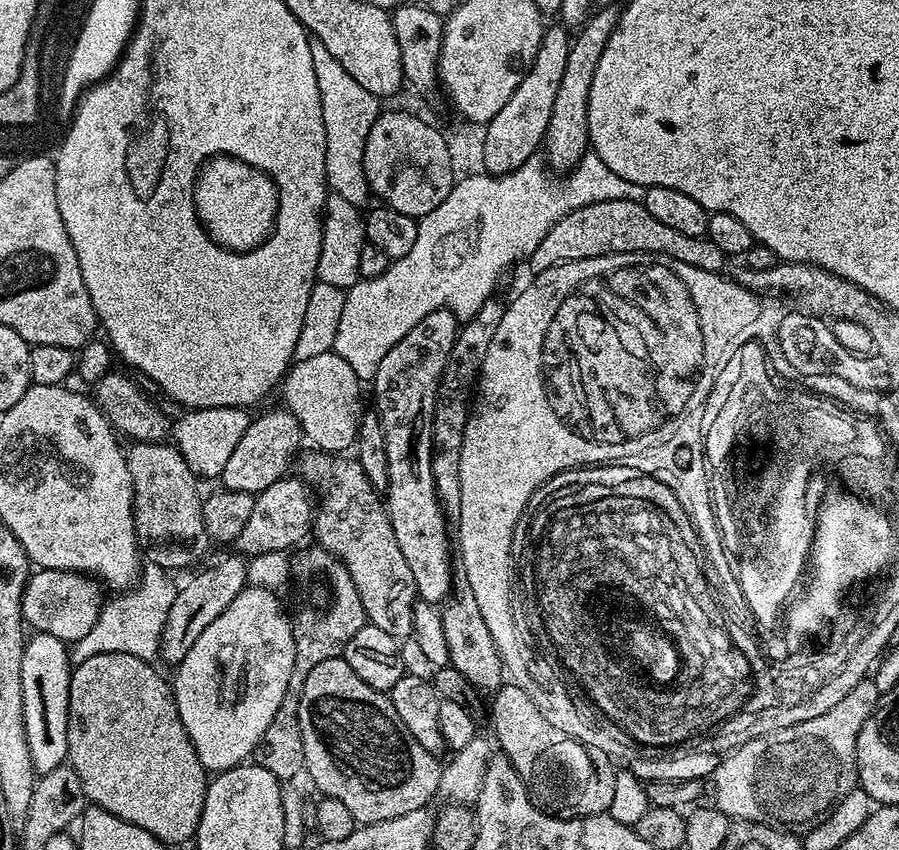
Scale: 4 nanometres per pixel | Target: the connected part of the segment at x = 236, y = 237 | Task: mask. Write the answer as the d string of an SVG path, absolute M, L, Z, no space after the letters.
M218 154L205 161L197 172L195 184L195 205L200 208L204 222L216 240L232 248L250 248L266 230L276 223L279 196L273 180L244 160Z

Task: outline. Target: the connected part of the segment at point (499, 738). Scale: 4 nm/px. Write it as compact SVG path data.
M504 682L495 689L493 696L496 697L493 698L492 704L490 700L493 732L491 735L502 755L512 763L514 770L518 770L534 807L548 816L557 816L559 820L581 820L587 816L605 815L611 800L614 799L617 769L614 767L612 757L592 744L585 744L584 741L571 736L553 721L552 725L547 714L536 705L535 698L526 689Z

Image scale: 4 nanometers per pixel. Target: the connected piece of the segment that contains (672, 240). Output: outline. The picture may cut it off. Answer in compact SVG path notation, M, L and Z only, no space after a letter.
M615 200L614 202L598 202L590 206L582 206L570 214L560 217L546 238L542 238L539 246L532 251L531 256L527 257L526 264L532 267L533 273L545 272L559 264L566 262L578 262L586 258L598 258L599 256L609 256L615 252L649 252L650 254L662 254L666 258L674 258L678 262L686 262L686 266L698 266L698 270L707 272L723 273L726 257L714 242L710 242L707 236L691 236L690 234L681 234L678 230L673 230L671 226L665 226L658 222L650 210L646 210L643 202L638 200Z

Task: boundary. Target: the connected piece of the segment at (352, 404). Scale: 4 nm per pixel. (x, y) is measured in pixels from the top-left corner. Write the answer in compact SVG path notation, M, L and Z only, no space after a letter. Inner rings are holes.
M334 350L313 358L295 361L280 384L283 405L294 414L301 433L319 451L342 454L349 451L356 441L364 406L360 402L362 381L350 364Z

